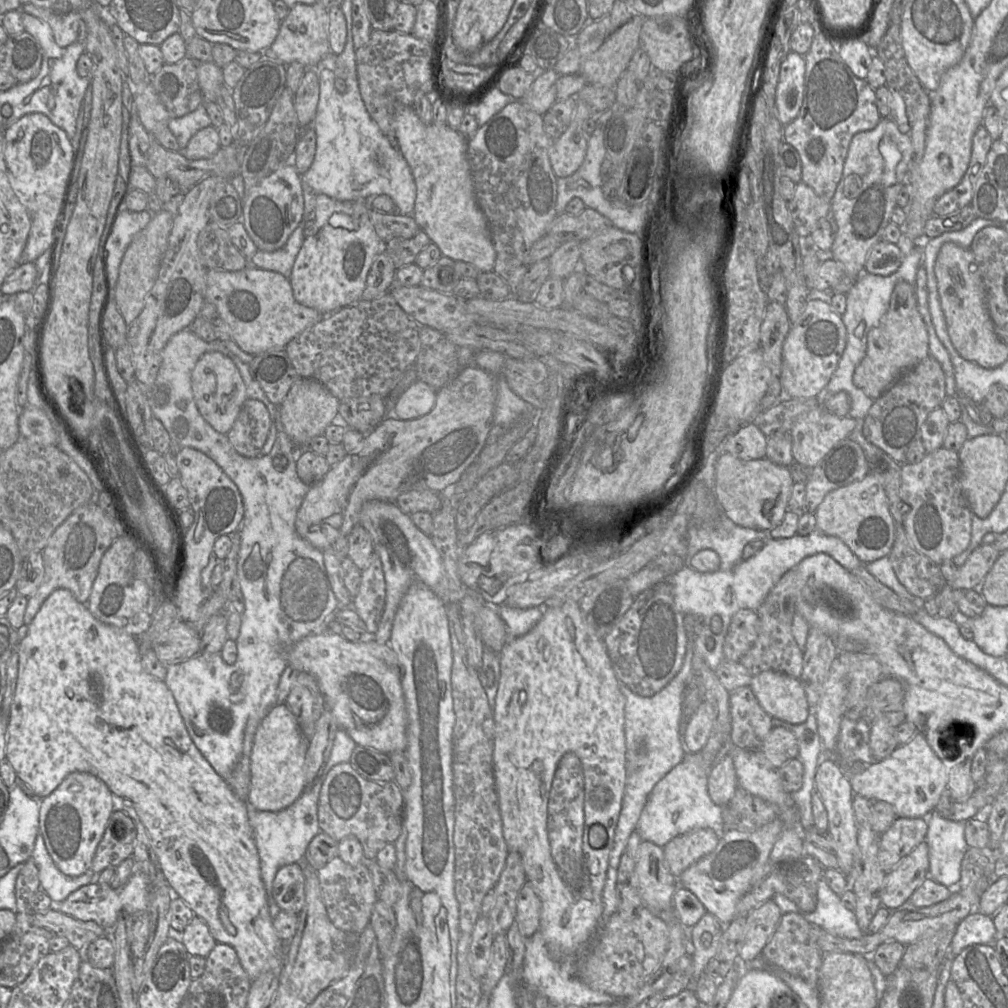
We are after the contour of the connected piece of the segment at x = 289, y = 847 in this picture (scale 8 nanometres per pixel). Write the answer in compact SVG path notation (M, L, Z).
M319 778L317 783L312 788L306 788L305 790L303 790L300 797L293 804L277 812L260 811L256 809L251 804L249 804L249 797L248 797L248 805L247 805L248 819L253 829L253 837L258 849L261 878L265 886L269 906L269 914L273 920L281 912L281 909L276 904L272 895L273 881L277 871L283 866L292 863L298 863L300 859L303 856L305 856L306 850L311 840L320 832L320 827L318 823L318 801L322 784L324 782L322 780L323 778Z

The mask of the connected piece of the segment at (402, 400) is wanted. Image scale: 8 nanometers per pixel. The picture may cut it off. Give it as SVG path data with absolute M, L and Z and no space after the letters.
M416 380L396 401L394 417L401 420L417 419L428 414L436 403L437 390Z

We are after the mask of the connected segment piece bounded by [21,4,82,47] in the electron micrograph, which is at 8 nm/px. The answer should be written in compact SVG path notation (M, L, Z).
M32 4L22 5L21 10L48 23L58 46L67 47L78 41L80 19L82 19L79 12L58 13Z

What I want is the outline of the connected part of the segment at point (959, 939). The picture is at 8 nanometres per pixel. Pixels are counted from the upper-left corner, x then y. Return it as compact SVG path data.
M980 912L969 914L956 928L950 952L958 955L966 947L976 944L994 944L999 937L993 918Z

